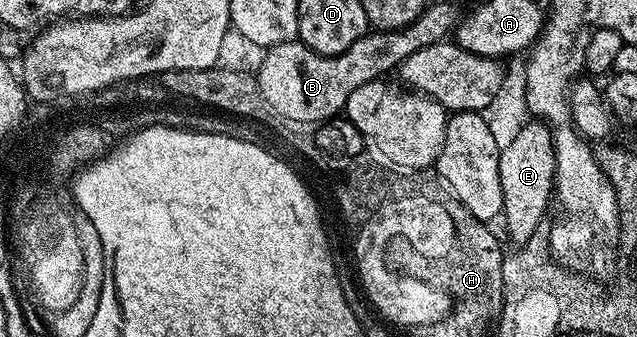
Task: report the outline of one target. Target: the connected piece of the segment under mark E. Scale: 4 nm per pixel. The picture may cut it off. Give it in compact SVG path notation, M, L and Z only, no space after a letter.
M529 120L512 143L501 148L499 180L503 189L502 219L515 246L523 245L542 225L542 218L554 193L554 142L550 130L538 120Z

